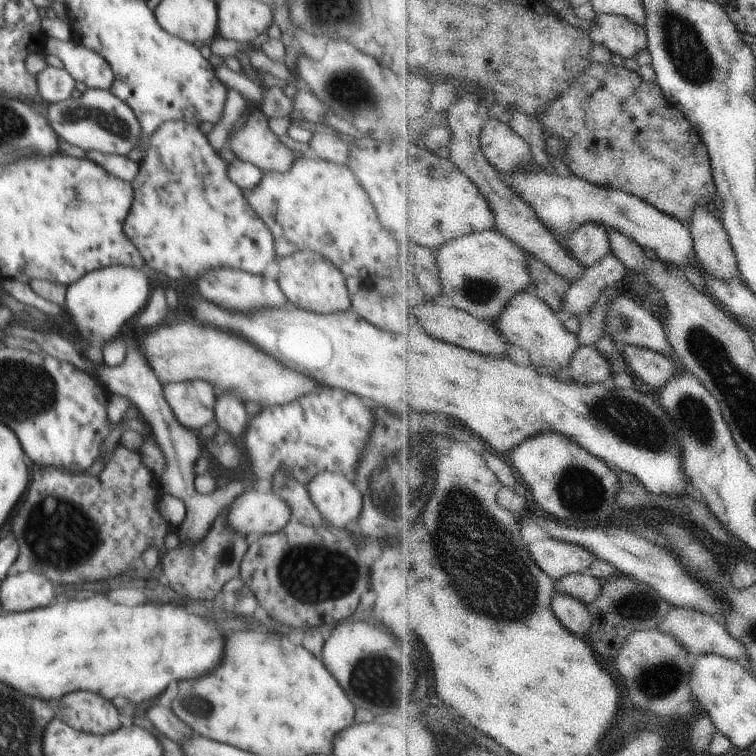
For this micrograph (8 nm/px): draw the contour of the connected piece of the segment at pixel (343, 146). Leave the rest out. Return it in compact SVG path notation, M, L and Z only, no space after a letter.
M316 132L309 140L311 155L322 160L346 165L350 158L350 143L342 140L336 134Z

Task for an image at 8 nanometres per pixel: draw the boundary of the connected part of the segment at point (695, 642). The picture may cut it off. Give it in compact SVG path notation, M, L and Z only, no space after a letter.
M686 607L675 608L668 618L660 626L662 632L666 634L676 634L678 640L695 655L719 654L727 656L729 659L742 661L745 665L750 665L748 656L748 646L742 644L738 638L732 636L728 626L724 626L721 618L715 618L712 614L704 611L695 612Z

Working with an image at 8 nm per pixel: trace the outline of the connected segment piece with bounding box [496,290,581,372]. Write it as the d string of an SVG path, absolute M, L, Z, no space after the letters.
M534 290L516 294L496 324L512 344L528 350L529 358L538 368L554 368L560 372L571 366L574 356L581 349L579 336L564 326L554 308L546 304Z

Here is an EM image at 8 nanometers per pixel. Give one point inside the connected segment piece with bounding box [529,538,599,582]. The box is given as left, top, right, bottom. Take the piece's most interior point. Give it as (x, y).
(560, 559)

